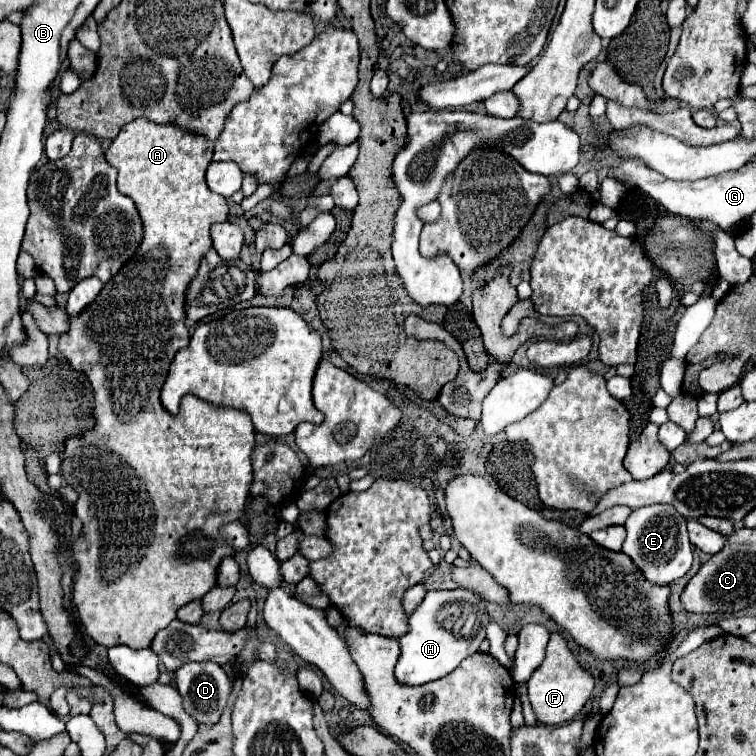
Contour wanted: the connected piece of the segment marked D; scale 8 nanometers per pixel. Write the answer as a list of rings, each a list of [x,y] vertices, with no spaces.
[[[207,661],[207,663],[187,663],[175,671],[175,685],[179,695],[183,697],[183,709],[201,725],[215,725],[225,711],[229,693],[233,691],[233,681],[223,671],[221,665]]]

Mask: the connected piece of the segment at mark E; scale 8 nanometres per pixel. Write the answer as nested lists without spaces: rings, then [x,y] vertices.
[[[649,505],[633,511],[625,523],[627,537],[623,551],[651,585],[671,585],[691,569],[693,551],[687,537],[685,517],[673,505]]]

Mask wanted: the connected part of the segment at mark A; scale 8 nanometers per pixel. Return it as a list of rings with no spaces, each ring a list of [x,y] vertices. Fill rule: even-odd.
[[[147,117],[135,119],[133,123],[127,123],[119,131],[119,135],[113,139],[109,149],[105,151],[105,157],[119,171],[119,177],[117,177],[119,191],[135,201],[135,205],[141,213],[141,219],[143,219],[145,235],[143,235],[143,241],[141,241],[137,255],[113,277],[113,281],[103,285],[95,303],[91,303],[79,317],[71,317],[71,329],[67,333],[63,333],[59,339],[59,349],[69,359],[71,367],[75,371],[83,371],[87,375],[87,379],[91,381],[93,391],[95,391],[95,403],[97,403],[97,409],[93,409],[93,417],[97,421],[95,429],[87,431],[85,435],[67,439],[61,469],[63,469],[65,481],[79,493],[75,513],[83,521],[83,535],[81,535],[81,539],[77,539],[73,543],[73,551],[71,551],[73,561],[79,565],[79,571],[75,573],[73,603],[79,611],[79,617],[81,617],[81,623],[85,625],[87,635],[91,635],[97,643],[101,643],[105,647],[113,647],[113,645],[129,645],[131,649],[149,647],[153,637],[177,617],[179,607],[183,607],[185,603],[189,603],[193,599],[201,599],[209,589],[213,589],[217,585],[219,563],[225,557],[235,557],[233,549],[229,549],[229,543],[225,543],[219,529],[221,529],[221,525],[227,525],[227,523],[235,521],[237,517],[241,517],[245,513],[245,505],[249,501],[249,487],[253,481],[251,455],[253,455],[253,449],[257,445],[255,443],[255,427],[251,423],[251,417],[245,411],[237,411],[237,409],[229,409],[229,407],[215,407],[215,405],[191,394],[187,394],[181,399],[177,415],[167,413],[159,401],[161,357],[171,357],[173,353],[177,353],[177,349],[173,351],[175,345],[179,345],[179,349],[181,349],[183,341],[189,341],[189,329],[185,325],[185,289],[187,289],[189,281],[193,279],[193,275],[197,273],[201,257],[211,249],[211,235],[209,235],[211,225],[225,221],[227,213],[229,213],[227,199],[213,193],[205,183],[205,171],[207,171],[207,165],[211,163],[211,155],[213,155],[213,143],[205,141],[205,137],[201,137],[201,133],[189,133],[189,131],[177,129],[175,125],[157,125],[157,123],[149,121]],[[155,341],[165,341],[165,347],[159,349],[159,353],[155,353]]]

